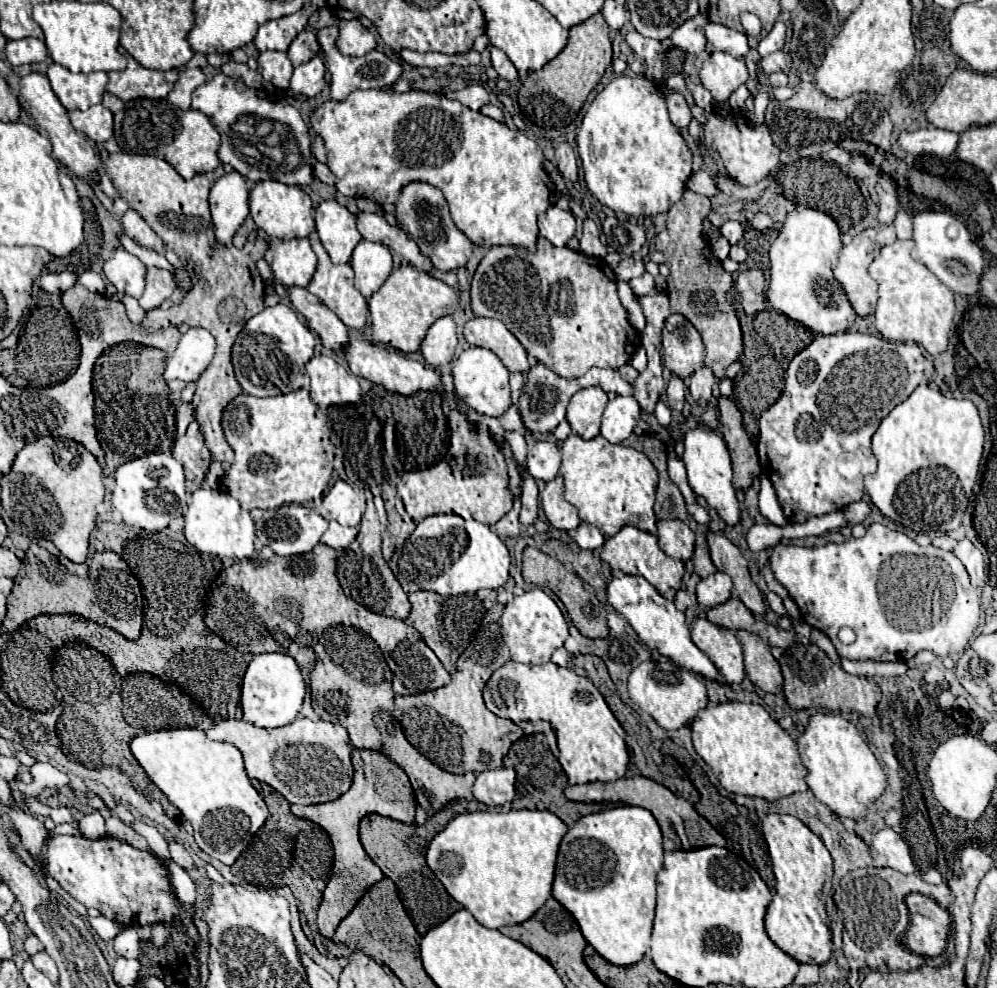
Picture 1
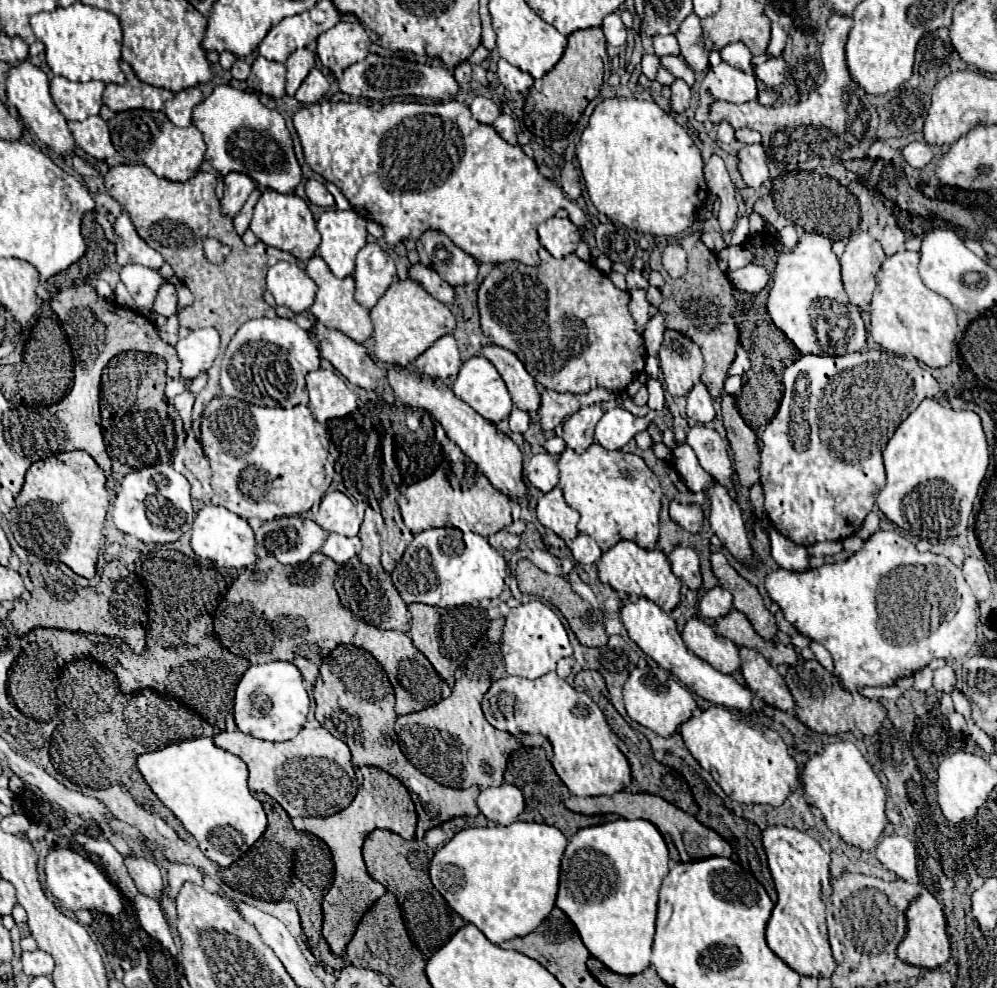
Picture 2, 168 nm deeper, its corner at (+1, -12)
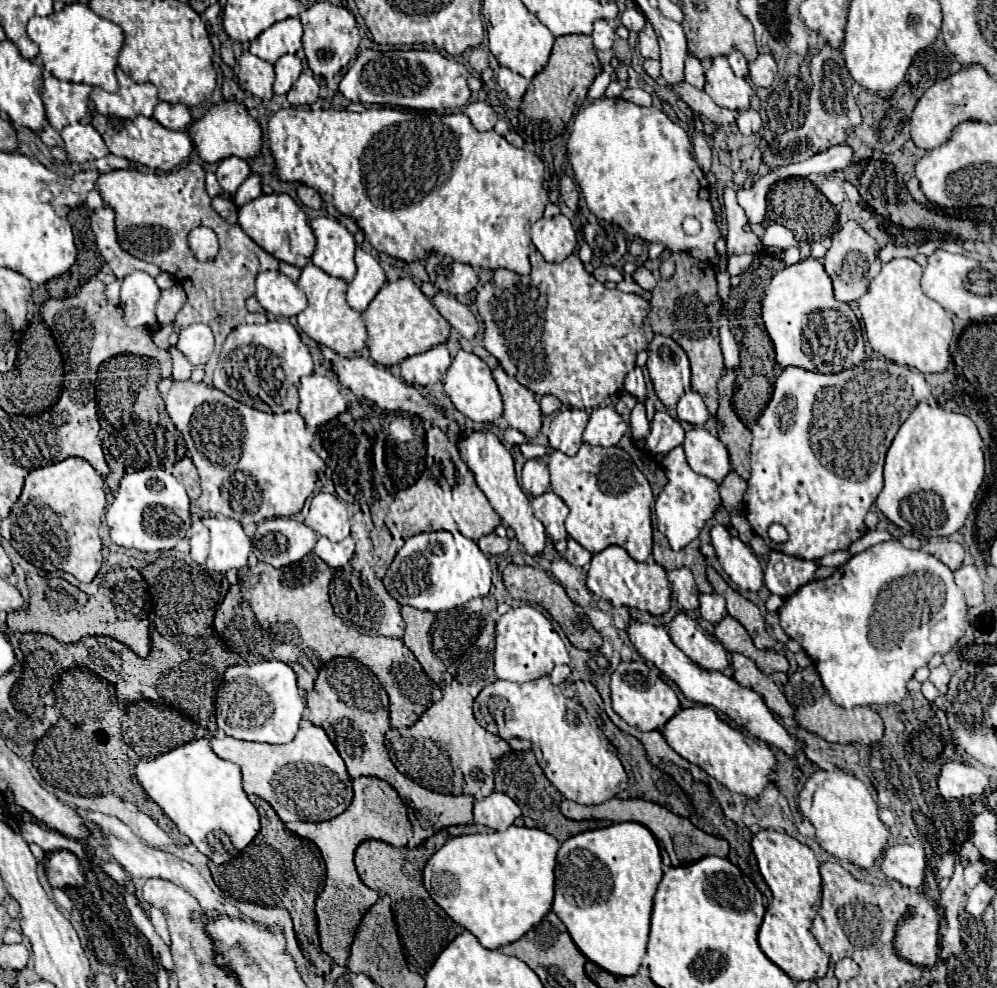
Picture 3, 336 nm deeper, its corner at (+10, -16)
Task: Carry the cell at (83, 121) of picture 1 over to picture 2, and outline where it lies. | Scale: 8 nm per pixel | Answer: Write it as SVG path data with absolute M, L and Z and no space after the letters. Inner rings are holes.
M88 116L84 122L68 122L68 128L76 144L98 160L106 160L116 154L106 122L100 116Z

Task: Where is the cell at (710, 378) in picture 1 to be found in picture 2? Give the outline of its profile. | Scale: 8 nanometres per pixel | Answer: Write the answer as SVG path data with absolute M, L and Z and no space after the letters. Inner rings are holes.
M702 382L694 384L694 388L686 396L686 400L688 400L688 408L686 408L688 418L692 418L698 424L708 424L714 420L716 412L712 406L712 398L708 394L708 388Z

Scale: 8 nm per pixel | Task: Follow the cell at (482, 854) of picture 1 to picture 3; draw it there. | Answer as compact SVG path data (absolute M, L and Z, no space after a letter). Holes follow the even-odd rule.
M509 826L505 832L455 836L427 860L423 882L429 896L451 916L451 920L475 934L483 948L495 950L519 940L551 910L557 850L559 842L551 834L527 826Z

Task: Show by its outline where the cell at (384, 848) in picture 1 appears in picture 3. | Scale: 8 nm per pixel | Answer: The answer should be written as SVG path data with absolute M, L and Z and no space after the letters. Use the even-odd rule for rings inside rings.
M365 840L359 844L355 852L355 866L359 878L365 886L387 894L391 902L391 910L395 916L397 932L407 952L417 960L417 964L425 970L431 968L439 952L463 932L459 924L455 924L441 906L437 906L423 886L423 867L427 860L421 858L419 846L413 849L395 848L383 840Z

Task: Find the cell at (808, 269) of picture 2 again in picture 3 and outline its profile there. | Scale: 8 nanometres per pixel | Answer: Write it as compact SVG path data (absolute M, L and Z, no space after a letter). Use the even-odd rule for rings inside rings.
M815 258L799 260L775 272L763 296L763 322L775 346L781 368L799 366L815 372L841 372L865 358L861 324L853 310L835 300L831 278Z

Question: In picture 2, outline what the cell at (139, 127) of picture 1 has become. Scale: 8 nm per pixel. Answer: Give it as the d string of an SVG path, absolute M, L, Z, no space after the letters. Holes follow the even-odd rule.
M148 110L118 112L114 118L108 120L108 128L112 132L112 144L120 156L130 160L132 164L136 158L138 164L146 164L148 168L152 168L154 174L162 178L174 182L186 182L200 170L200 164L204 162L206 144L202 132L194 124L186 128L174 126L164 112L148 112Z

